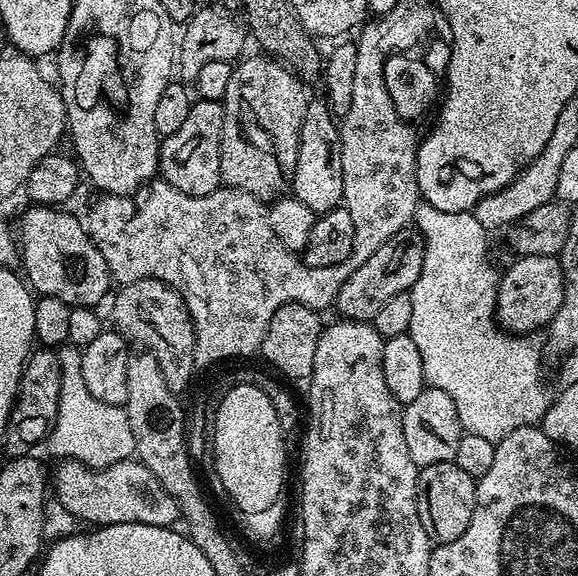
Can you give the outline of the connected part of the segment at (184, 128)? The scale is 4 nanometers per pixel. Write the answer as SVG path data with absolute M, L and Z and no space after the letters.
M197 99L186 114L186 122L160 142L159 175L163 183L191 196L205 196L221 187L220 139L224 125L224 105L218 100Z

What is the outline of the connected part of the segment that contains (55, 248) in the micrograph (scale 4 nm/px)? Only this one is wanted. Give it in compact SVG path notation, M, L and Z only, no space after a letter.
M28 206L28 209L24 212L24 217L20 220L20 232L19 235L22 237L22 264L24 260L24 272L23 275L26 277L27 283L30 285L31 291L33 293L39 294L40 296L49 296L50 298L58 298L62 302L66 302L71 309L76 308L89 308L95 309L96 304L100 304L106 297L109 295L108 287L114 284L114 281L109 273L106 262L102 258L102 254L92 245L92 239L88 236L85 225L82 223L81 217L80 220L76 216L71 216L70 213L64 212L68 210L61 210L56 206Z

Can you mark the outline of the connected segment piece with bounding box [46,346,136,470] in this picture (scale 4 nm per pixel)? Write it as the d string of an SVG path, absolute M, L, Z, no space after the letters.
M64 346L59 349L60 393L58 394L58 414L52 423L52 431L46 445L56 458L77 460L87 468L99 470L127 460L135 453L136 443L130 430L128 413L117 404L98 402L82 382L81 349Z

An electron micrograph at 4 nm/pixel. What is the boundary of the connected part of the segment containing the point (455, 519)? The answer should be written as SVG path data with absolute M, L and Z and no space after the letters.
M451 460L425 464L419 469L416 478L416 505L418 518L426 530L429 540L437 545L454 542L454 538L462 538L466 534L466 526L470 526L470 518L474 518L476 509L477 477L466 474L462 466Z

